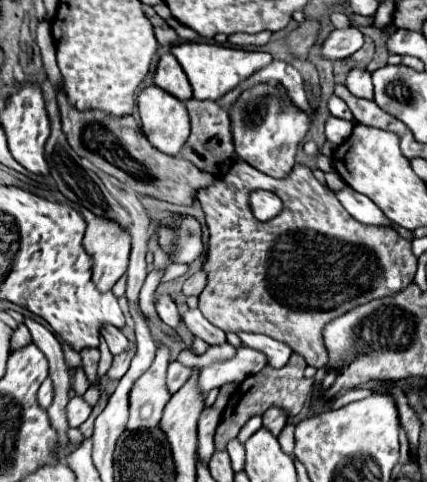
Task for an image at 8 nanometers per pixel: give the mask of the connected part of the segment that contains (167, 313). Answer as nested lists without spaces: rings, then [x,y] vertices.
[[[160,296],[156,302],[156,312],[160,316],[160,320],[172,328],[178,328],[180,324],[180,314],[176,310],[176,304],[170,296]]]

